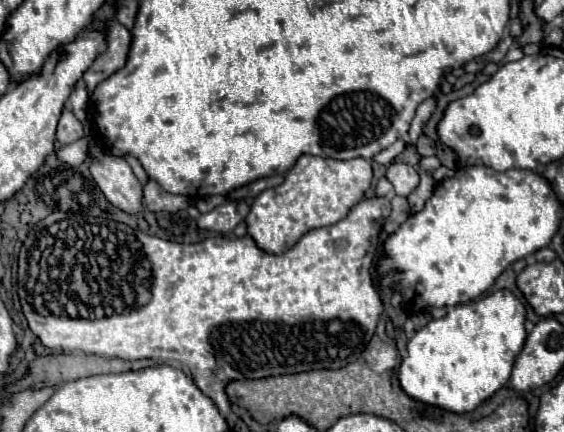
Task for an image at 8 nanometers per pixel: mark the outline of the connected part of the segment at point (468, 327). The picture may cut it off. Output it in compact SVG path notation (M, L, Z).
M499 289L483 297L481 301L477 299L471 303L447 307L447 313L443 317L433 319L409 339L407 357L401 361L401 367L397 371L403 391L417 401L441 405L443 409L449 409L453 413L469 413L469 409L481 405L481 401L489 399L503 383L507 383L513 361L517 353L521 353L527 337L525 319L525 305L509 289Z

